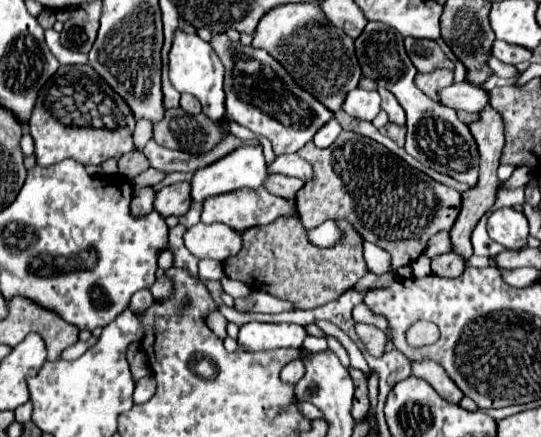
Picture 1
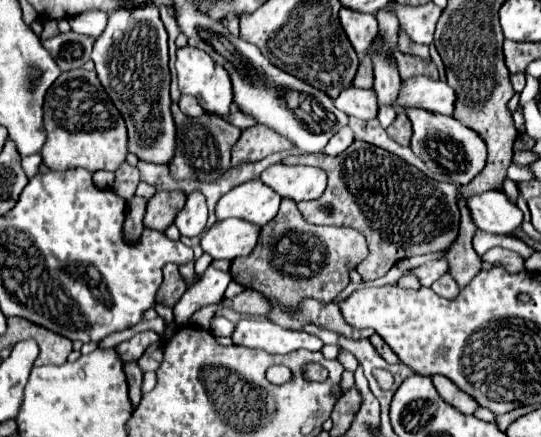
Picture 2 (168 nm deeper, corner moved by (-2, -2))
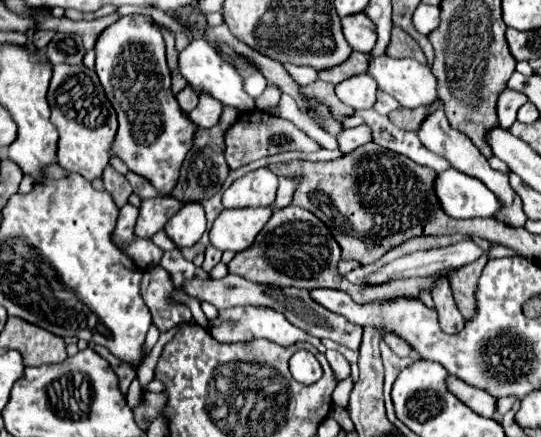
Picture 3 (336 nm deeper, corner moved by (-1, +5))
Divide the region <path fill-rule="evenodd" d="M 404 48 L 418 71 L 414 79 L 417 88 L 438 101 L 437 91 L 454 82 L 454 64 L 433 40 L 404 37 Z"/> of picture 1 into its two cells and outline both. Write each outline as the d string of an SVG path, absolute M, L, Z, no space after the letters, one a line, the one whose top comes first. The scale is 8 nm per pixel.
M404 37L404 48L413 62L413 66L421 73L437 69L454 71L454 64L441 51L441 47L436 41Z
M437 69L427 73L417 72L414 82L428 98L438 101L437 91L453 83L454 71L448 69Z

